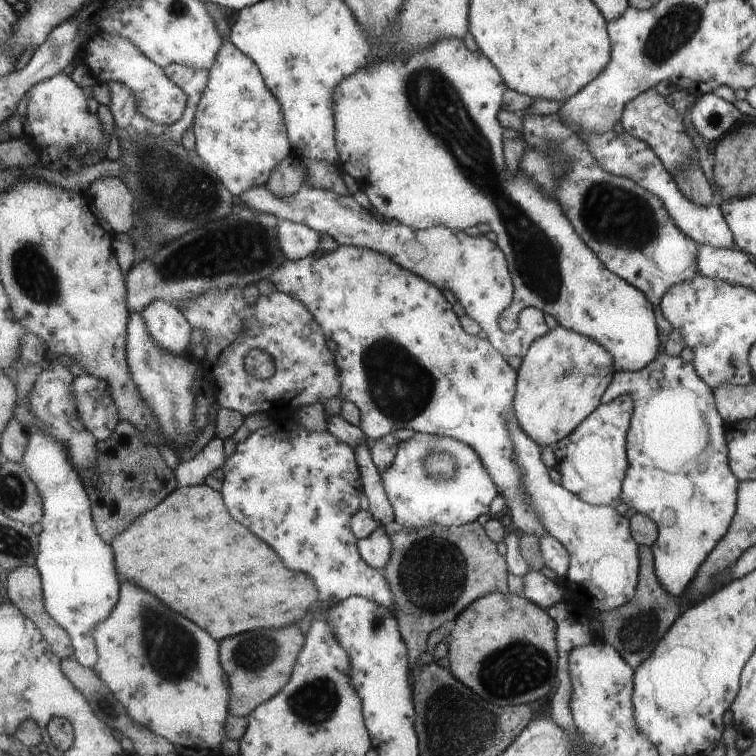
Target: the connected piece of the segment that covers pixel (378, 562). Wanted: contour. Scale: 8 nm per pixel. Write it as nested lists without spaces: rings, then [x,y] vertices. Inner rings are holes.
[[[383,527],[369,538],[360,539],[359,548],[368,565],[382,572],[391,564],[395,550],[390,536]]]

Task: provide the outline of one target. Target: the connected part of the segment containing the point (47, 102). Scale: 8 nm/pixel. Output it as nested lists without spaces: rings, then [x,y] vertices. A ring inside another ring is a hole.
[[[64,73],[32,87],[29,94],[26,115],[30,123],[28,137],[38,148],[54,145],[74,151],[80,142],[87,142],[91,145],[88,152],[100,149],[105,156],[104,160],[107,160],[112,141],[107,140],[107,134],[97,113],[90,112],[90,95],[87,89],[78,86],[69,74]]]

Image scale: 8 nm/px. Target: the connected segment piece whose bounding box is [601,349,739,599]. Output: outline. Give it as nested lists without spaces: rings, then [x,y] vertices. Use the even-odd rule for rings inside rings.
[[[660,349],[658,358],[651,364],[648,364],[648,366],[643,370],[632,373],[624,373],[623,371],[620,373],[614,373],[613,380],[610,382],[608,389],[604,392],[601,403],[607,404],[613,402],[615,399],[619,399],[624,395],[627,395],[632,400],[633,415],[629,424],[629,429],[627,430],[625,442],[625,451],[629,465],[626,469],[624,480],[622,481],[621,502],[624,502],[626,506],[629,506],[629,508],[634,508],[638,513],[645,514],[656,523],[657,539],[651,546],[651,551],[654,557],[655,575],[663,589],[676,599],[677,597],[679,598],[682,596],[683,591],[689,586],[691,579],[695,577],[699,566],[706,560],[708,554],[716,548],[720,539],[726,534],[737,509],[739,480],[733,475],[733,472],[730,470],[727,463],[726,424],[722,420],[720,414],[716,411],[713,390],[698,377],[696,370],[693,368],[693,364],[685,362],[680,356],[668,356],[664,353],[663,349]]]

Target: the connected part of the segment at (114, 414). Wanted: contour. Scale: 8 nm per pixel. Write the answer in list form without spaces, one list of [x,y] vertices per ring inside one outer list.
[[[86,375],[76,378],[72,388],[84,425],[99,442],[110,440],[121,418],[112,385],[104,379]]]

